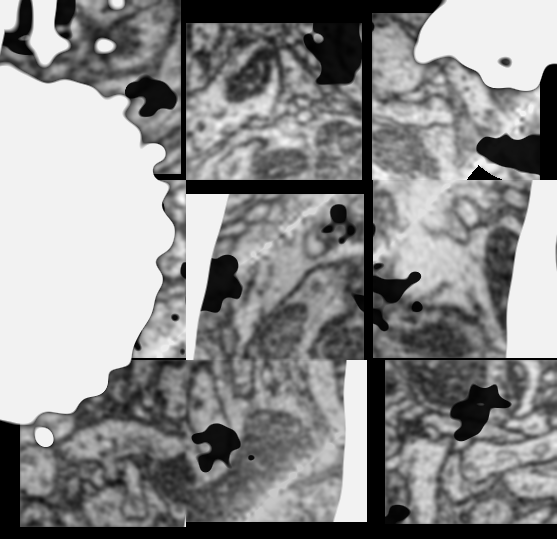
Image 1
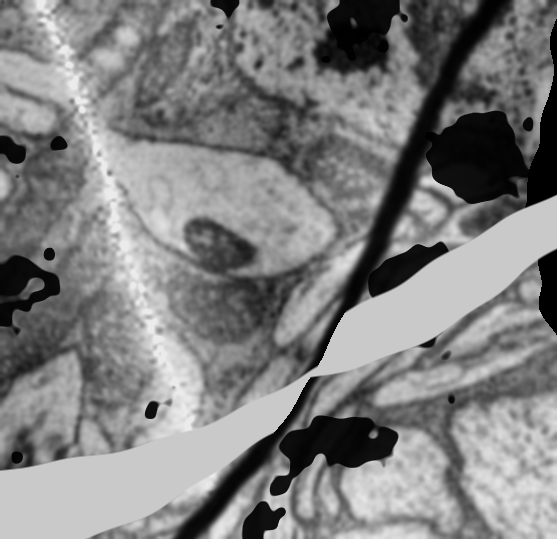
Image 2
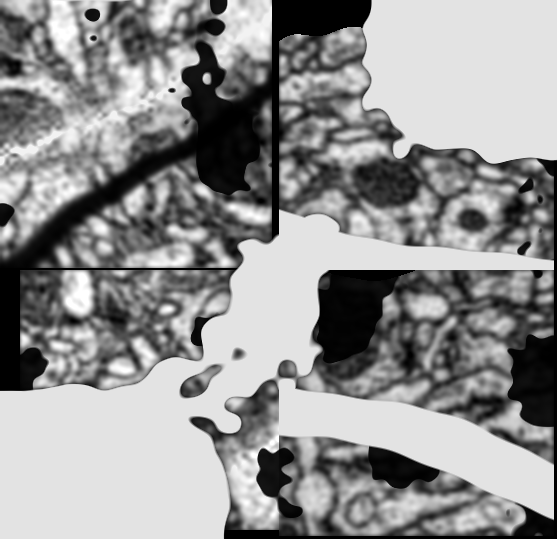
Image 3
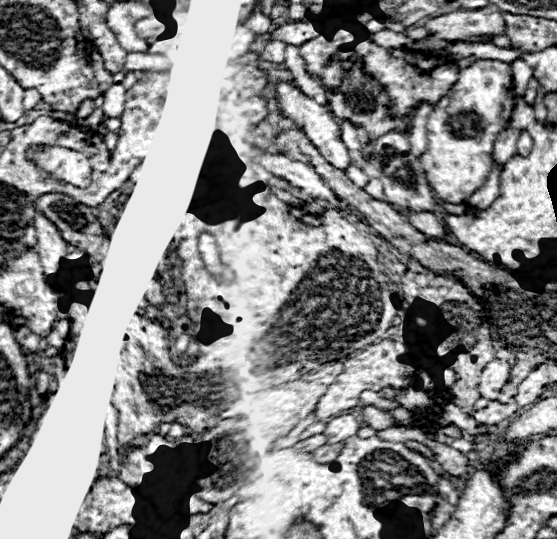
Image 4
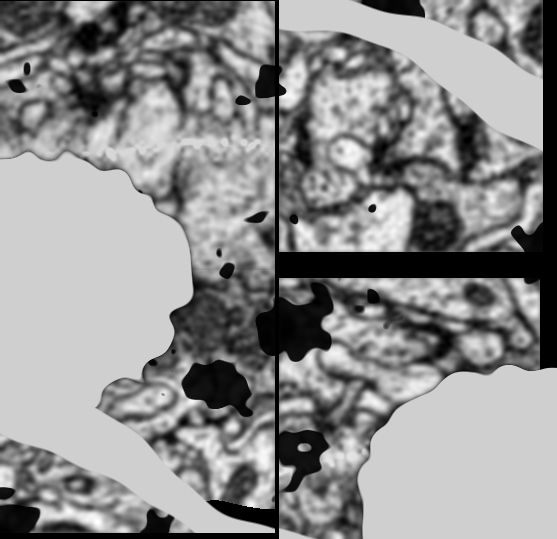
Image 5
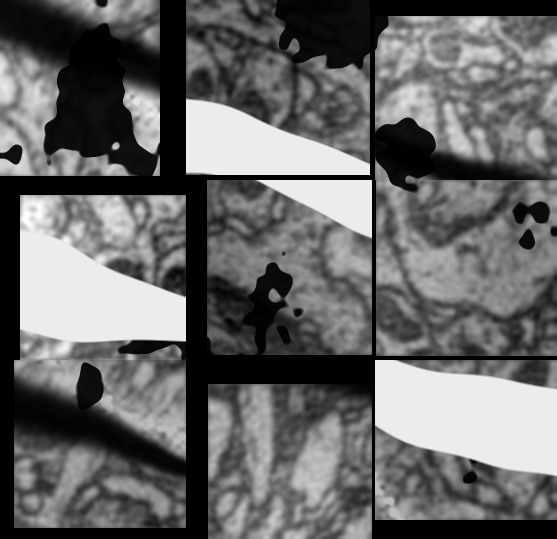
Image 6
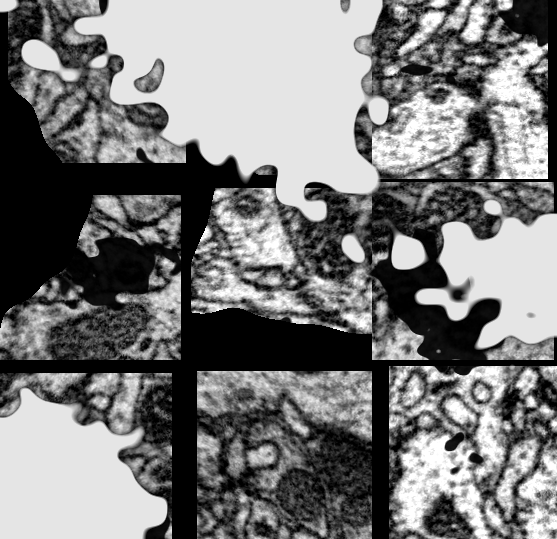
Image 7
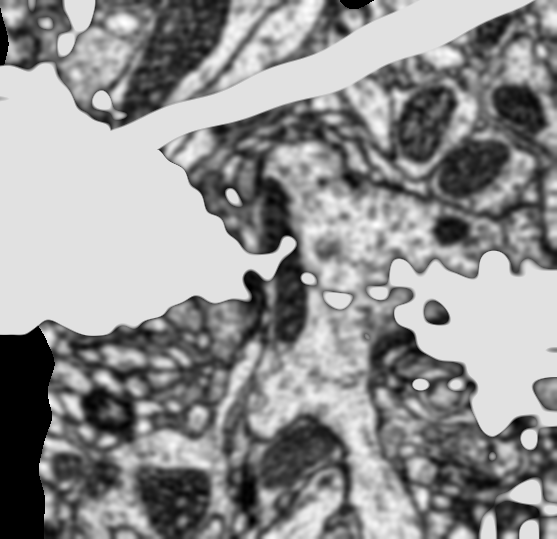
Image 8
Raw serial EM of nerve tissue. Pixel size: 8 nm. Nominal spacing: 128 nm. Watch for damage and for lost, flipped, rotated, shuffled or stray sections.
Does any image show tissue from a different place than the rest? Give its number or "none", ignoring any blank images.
2

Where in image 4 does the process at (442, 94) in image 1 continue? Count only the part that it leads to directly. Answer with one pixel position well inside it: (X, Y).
(108, 504)

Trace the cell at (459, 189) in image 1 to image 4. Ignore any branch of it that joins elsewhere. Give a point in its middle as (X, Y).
(385, 364)

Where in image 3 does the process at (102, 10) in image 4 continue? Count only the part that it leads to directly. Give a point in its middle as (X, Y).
(424, 332)

